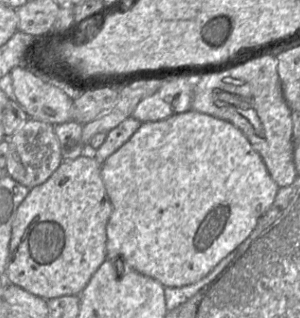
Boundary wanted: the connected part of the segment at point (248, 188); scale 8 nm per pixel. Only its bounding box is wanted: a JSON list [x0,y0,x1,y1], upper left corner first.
[101,110,280,287]

